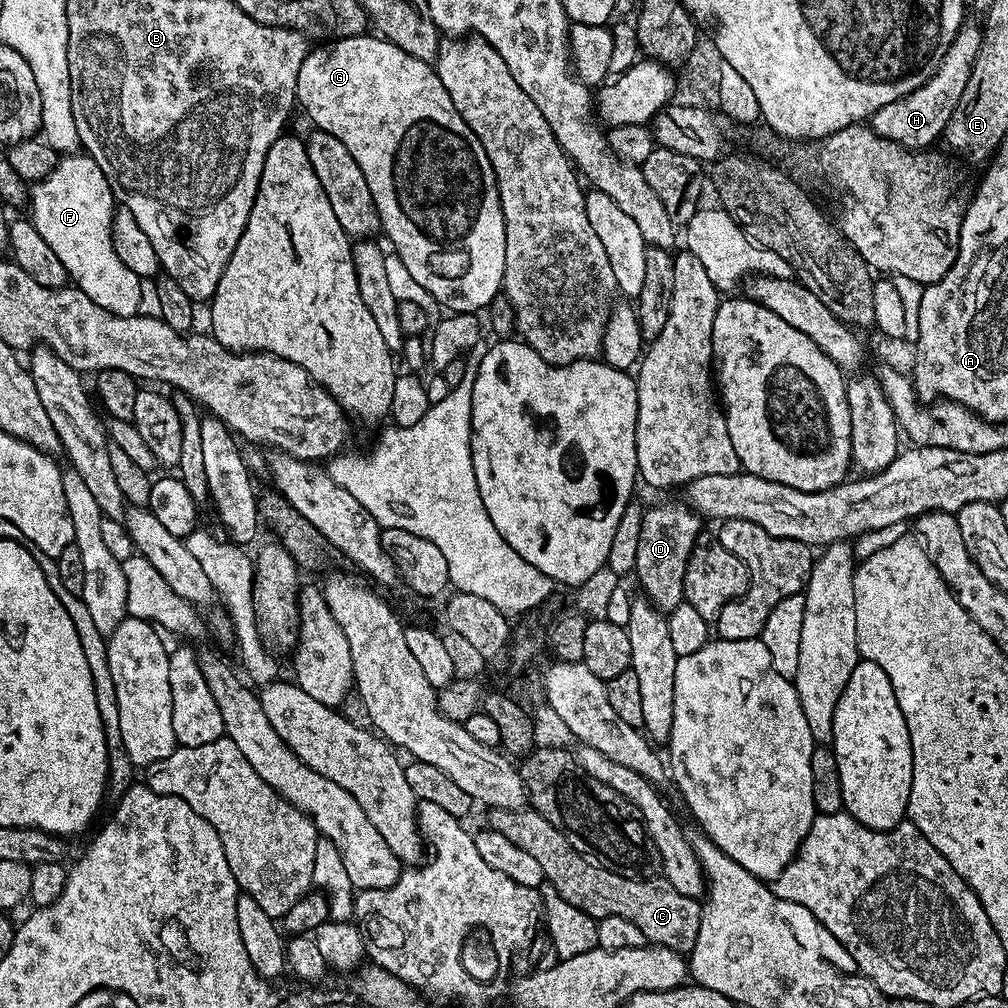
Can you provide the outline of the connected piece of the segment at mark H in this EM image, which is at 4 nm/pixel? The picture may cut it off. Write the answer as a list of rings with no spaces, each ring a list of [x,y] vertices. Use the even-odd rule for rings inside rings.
[[[965,22],[960,25],[960,33],[954,38],[938,66],[938,70],[918,90],[882,106],[870,118],[870,126],[882,138],[893,140],[909,150],[928,150],[935,140],[944,135],[946,126],[966,91],[966,82],[970,82],[970,70],[974,70],[974,58],[984,45],[984,33],[981,25]]]

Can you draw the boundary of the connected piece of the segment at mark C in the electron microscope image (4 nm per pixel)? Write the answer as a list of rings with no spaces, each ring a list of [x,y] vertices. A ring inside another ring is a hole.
[[[530,806],[520,809],[494,808],[487,814],[487,827],[491,831],[510,838],[514,846],[530,853],[542,865],[545,881],[553,885],[566,902],[585,911],[597,922],[607,916],[630,918],[630,922],[642,930],[649,945],[669,948],[681,954],[691,952],[694,942],[698,942],[702,904],[697,897],[678,894],[678,890],[674,890],[674,886],[663,878],[635,880],[606,870],[595,860],[574,850],[562,833]]]

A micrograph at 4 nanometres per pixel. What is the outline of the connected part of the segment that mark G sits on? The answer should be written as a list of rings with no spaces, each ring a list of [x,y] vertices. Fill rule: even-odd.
[[[376,34],[330,40],[313,47],[302,62],[302,70],[298,70],[296,98],[299,107],[304,107],[305,114],[313,120],[313,125],[317,129],[325,131],[326,134],[332,134],[335,138],[340,139],[361,166],[370,188],[370,194],[373,195],[377,214],[380,216],[383,235],[388,235],[389,242],[396,247],[393,248],[395,255],[402,258],[402,262],[406,266],[406,270],[410,270],[414,282],[418,282],[418,286],[427,290],[437,305],[445,304],[449,313],[479,313],[480,308],[487,309],[501,295],[504,267],[506,266],[506,226],[502,218],[500,195],[494,178],[494,170],[490,166],[490,158],[486,154],[486,150],[482,150],[482,142],[478,142],[474,130],[470,130],[470,126],[466,126],[462,114],[458,114],[454,102],[450,102],[450,94],[446,94],[446,86],[442,86],[442,78],[438,78],[435,67],[427,60],[419,60],[406,54],[406,50],[394,46],[389,40]]]

